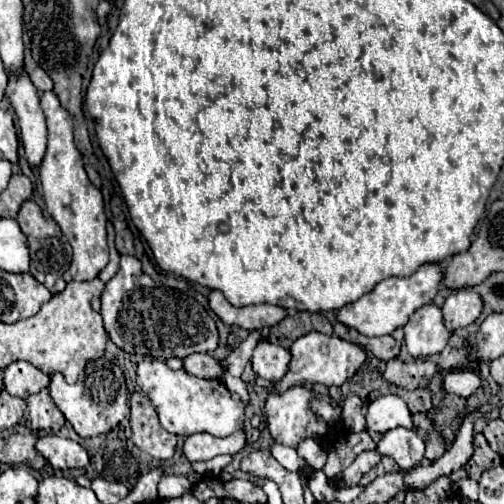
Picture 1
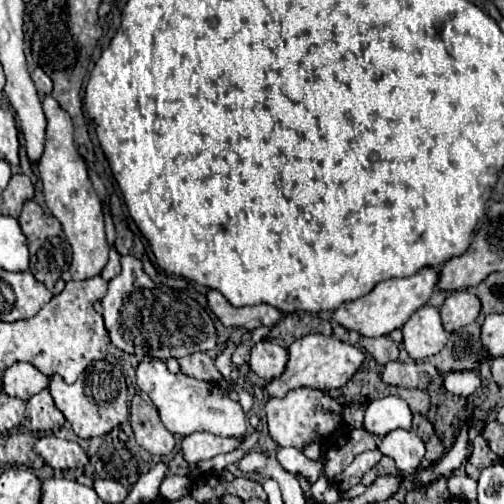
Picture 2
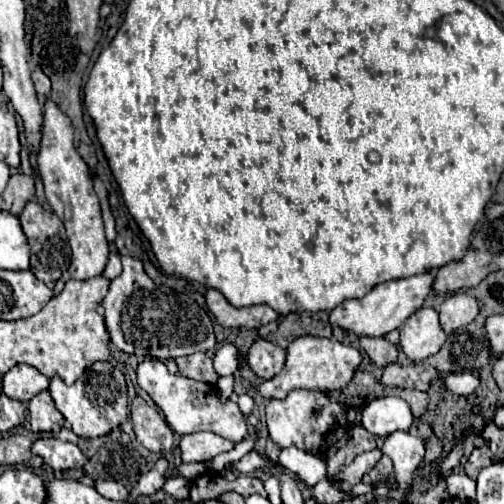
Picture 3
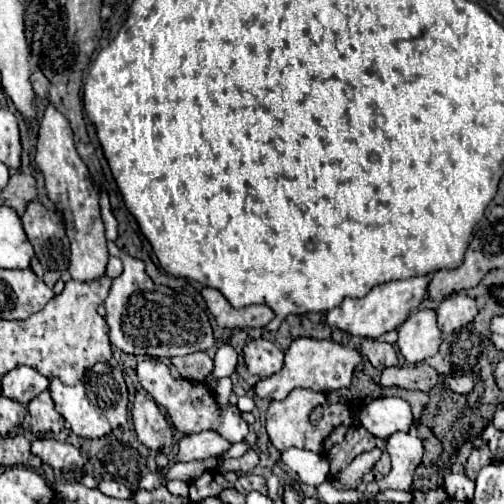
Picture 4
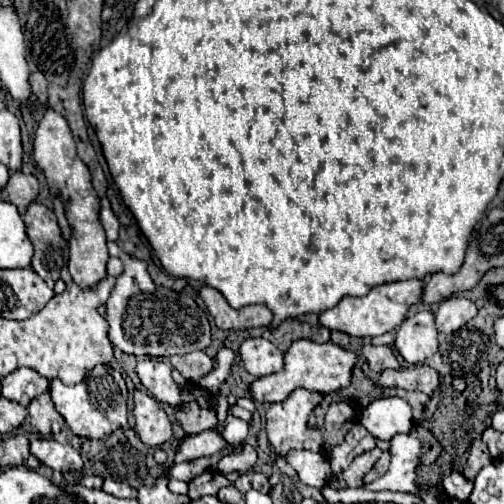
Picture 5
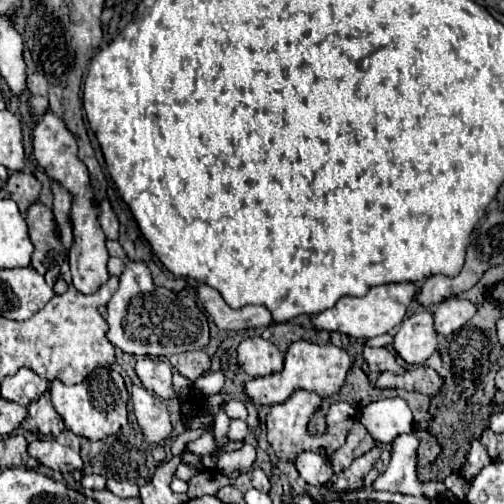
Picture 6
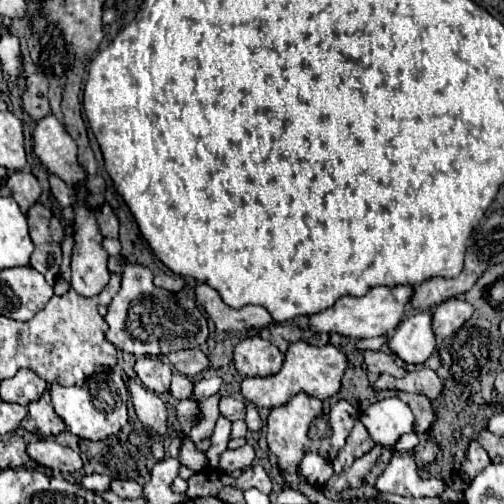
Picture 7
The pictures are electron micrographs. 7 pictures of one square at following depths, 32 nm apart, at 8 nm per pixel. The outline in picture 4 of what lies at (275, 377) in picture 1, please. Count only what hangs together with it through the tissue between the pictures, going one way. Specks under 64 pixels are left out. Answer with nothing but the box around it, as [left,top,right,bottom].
[244,338,284,378]

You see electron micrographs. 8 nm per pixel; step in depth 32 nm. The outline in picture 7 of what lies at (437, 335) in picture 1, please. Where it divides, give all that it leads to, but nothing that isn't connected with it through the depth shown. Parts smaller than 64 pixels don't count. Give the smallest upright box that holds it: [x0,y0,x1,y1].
[388,312,436,364]

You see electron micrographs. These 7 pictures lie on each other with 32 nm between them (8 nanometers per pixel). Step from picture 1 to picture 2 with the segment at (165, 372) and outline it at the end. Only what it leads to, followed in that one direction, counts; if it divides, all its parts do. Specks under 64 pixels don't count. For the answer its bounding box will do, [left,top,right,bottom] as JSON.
[136,358,246,436]

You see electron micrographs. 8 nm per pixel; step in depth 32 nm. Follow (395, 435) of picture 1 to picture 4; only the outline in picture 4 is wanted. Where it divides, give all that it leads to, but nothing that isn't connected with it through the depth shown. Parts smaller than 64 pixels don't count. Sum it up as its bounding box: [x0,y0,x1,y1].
[372,432,424,492]

